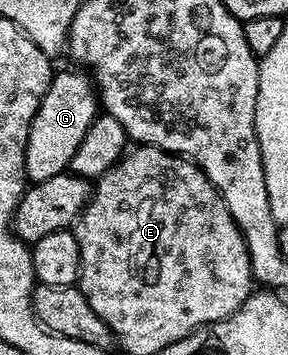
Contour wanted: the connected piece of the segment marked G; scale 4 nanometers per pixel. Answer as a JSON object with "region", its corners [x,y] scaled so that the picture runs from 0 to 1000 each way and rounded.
{"region":[[[205,200],[191,211],[125,310],[125,332],[111,332],[97,423],[83,434],[94,510],[135,518],[233,482],[243,451],[344,324],[347,285],[323,223],[295,200],[257,200],[271,203]]]}

